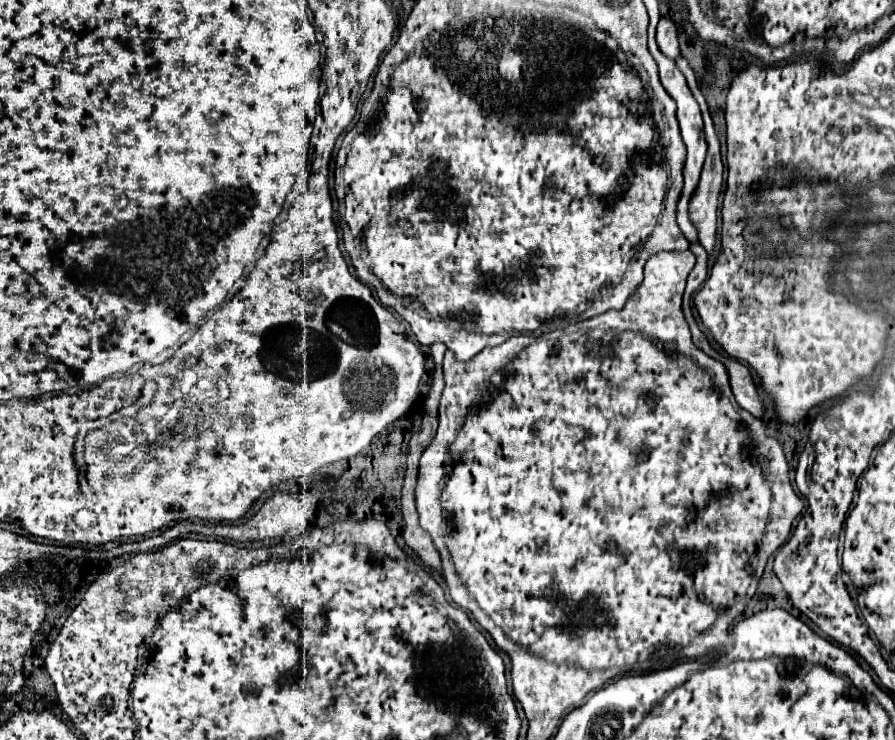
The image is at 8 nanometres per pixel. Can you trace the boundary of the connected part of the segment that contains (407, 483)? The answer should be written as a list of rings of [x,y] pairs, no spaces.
[[[426,443],[422,445],[410,445],[408,451],[408,467],[404,475],[404,487],[402,487],[402,515],[404,515],[404,529],[402,537],[406,545],[418,553],[418,557],[428,565],[440,571],[440,557],[438,551],[430,539],[430,535],[424,533],[424,529],[418,525],[418,513],[414,505],[414,485],[416,485],[416,475],[418,475],[418,459],[420,453],[424,451]]]

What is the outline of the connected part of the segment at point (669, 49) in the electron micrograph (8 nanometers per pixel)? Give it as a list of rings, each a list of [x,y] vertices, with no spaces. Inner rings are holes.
[[[660,19],[658,29],[656,29],[656,43],[658,43],[660,51],[664,55],[668,55],[668,59],[674,61],[680,55],[678,39],[676,39],[676,27],[670,19]]]

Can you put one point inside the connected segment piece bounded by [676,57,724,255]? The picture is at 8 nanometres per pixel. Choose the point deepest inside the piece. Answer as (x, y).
(704, 206)

